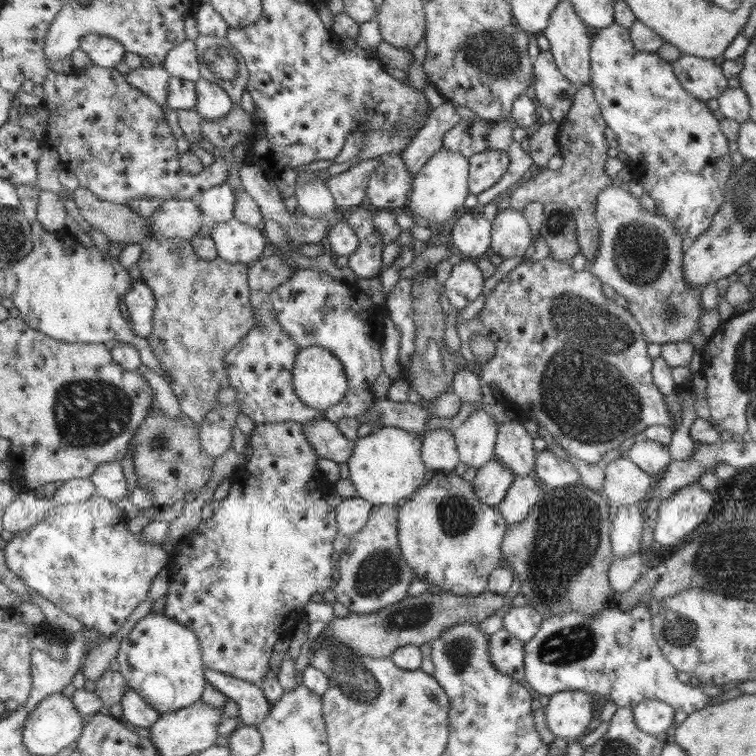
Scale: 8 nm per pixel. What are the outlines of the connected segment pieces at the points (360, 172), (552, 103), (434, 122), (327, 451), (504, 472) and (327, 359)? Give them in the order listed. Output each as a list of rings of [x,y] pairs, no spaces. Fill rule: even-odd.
[[[376,160],[360,161],[342,174],[329,178],[327,188],[333,194],[340,211],[346,212],[356,208],[367,198],[370,176],[379,165]]]
[[[547,51],[534,58],[534,90],[542,108],[548,109],[552,119],[560,123],[570,111],[578,87],[558,71],[552,56]]]
[[[450,101],[431,110],[426,124],[415,132],[405,149],[399,154],[410,175],[418,174],[426,161],[443,148],[444,135],[460,122],[461,118]]]
[[[328,418],[303,423],[303,434],[319,458],[347,462],[352,456],[354,440],[348,440]]]
[[[495,455],[482,468],[479,468],[471,483],[476,496],[488,506],[497,506],[506,496],[516,476],[502,464]]]
[[[310,346],[298,351],[292,367],[293,387],[298,398],[318,410],[328,410],[344,398],[349,389],[345,368],[336,356],[322,346]]]

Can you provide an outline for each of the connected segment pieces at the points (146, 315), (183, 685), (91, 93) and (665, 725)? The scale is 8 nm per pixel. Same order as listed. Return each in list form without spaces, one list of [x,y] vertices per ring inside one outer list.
[[[135,281],[123,298],[133,332],[146,338],[154,329],[154,293],[143,281]]]
[[[164,612],[140,619],[127,635],[119,639],[118,673],[152,708],[160,713],[189,707],[201,699],[207,680],[199,640],[193,629],[172,620]]]
[[[97,65],[88,68],[76,68],[74,74],[58,74],[50,71],[44,84],[42,105],[48,109],[46,128],[46,146],[53,148],[62,160],[64,167],[74,173],[80,187],[90,190],[100,200],[128,204],[129,200],[176,199],[190,200],[207,189],[226,183],[229,166],[223,153],[216,151],[214,162],[200,175],[186,173],[179,163],[180,152],[176,146],[176,137],[167,124],[162,108],[146,93],[126,82],[116,68],[103,68]]]
[[[644,699],[633,708],[634,720],[642,732],[668,739],[673,730],[675,710],[665,702]]]

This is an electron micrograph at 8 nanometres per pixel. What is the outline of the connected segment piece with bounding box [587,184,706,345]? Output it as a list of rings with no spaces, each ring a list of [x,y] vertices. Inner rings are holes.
[[[621,184],[604,188],[595,202],[597,218],[600,227],[600,243],[595,259],[588,265],[588,269],[601,283],[624,296],[628,302],[628,310],[641,327],[647,343],[661,344],[669,342],[688,341],[692,334],[700,331],[698,323],[706,312],[700,307],[701,290],[693,288],[685,280],[681,262],[687,243],[675,230],[675,224],[670,222],[658,208],[646,210],[640,201],[630,195],[630,192]]]

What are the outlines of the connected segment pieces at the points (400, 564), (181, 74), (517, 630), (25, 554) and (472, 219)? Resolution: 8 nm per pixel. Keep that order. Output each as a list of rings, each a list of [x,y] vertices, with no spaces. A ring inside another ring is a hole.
[[[395,504],[374,505],[368,524],[351,538],[348,549],[338,560],[333,592],[336,601],[351,613],[376,613],[378,610],[401,602],[408,597],[410,584],[416,573],[402,557],[398,545],[398,513]]]
[[[187,39],[168,52],[163,68],[170,77],[190,80],[194,84],[206,74],[198,58],[195,42]]]
[[[514,606],[502,619],[503,627],[524,644],[538,632],[541,627],[543,616],[536,609],[526,606]]]
[[[94,494],[84,502],[57,504],[55,508],[53,508],[53,512],[49,514],[44,521],[34,525],[34,527],[28,531],[18,531],[18,533],[12,534],[12,540],[10,540],[9,543],[6,544],[6,548],[4,548],[6,567],[8,567],[8,571],[11,573],[18,575],[20,580],[23,580],[30,589],[35,590],[40,596],[54,603],[54,605],[64,611],[64,613],[68,613],[73,617],[75,616],[75,618],[86,627],[95,628],[99,633],[106,636],[113,635],[122,628],[122,625],[134,609],[139,606],[140,602],[148,599],[148,592],[150,591],[152,580],[154,580],[156,575],[161,570],[164,570],[170,562],[170,552],[168,552],[168,550],[162,548],[160,544],[153,545],[152,543],[142,543],[142,541],[138,541],[139,536],[129,531],[128,524],[129,519],[122,513],[122,510],[116,507],[115,503],[110,503],[110,500],[102,494]]]
[[[481,211],[466,212],[452,228],[454,248],[463,258],[480,258],[491,246],[491,222]]]

